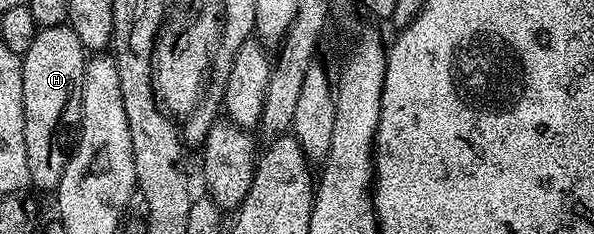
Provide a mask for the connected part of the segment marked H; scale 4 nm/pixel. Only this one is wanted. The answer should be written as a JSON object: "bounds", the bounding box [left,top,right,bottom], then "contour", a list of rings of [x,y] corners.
{"bounds":[21,24,88,191],"contour":[[[69,24],[56,28],[41,28],[32,48],[21,55],[22,79],[24,80],[24,148],[28,156],[30,186],[38,190],[57,191],[64,176],[66,160],[71,153],[78,133],[78,123],[82,121],[82,85],[86,75],[88,52],[80,44],[80,36]]]}

